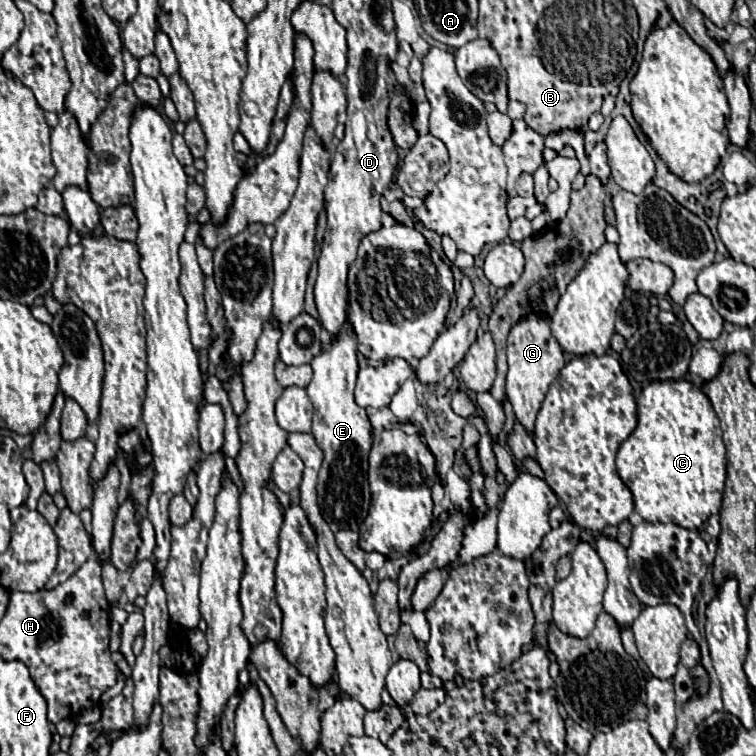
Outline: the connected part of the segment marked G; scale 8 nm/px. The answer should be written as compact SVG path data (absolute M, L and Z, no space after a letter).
M531 314L529 318L513 326L507 338L507 362L507 398L513 406L517 420L521 420L521 424L529 428L529 434L533 434L533 424L545 400L545 392L549 390L549 384L557 380L557 372L561 372L561 368L565 366L565 354L561 352L557 340L551 336L549 320Z

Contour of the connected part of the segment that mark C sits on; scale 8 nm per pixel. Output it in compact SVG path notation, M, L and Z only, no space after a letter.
M687 380L651 382L637 398L637 420L635 432L621 444L617 452L617 472L633 494L635 510L643 516L643 520L653 524L671 522L687 530L701 528L709 516L717 514L721 508L727 464L719 418L709 398L701 392L701 388Z

